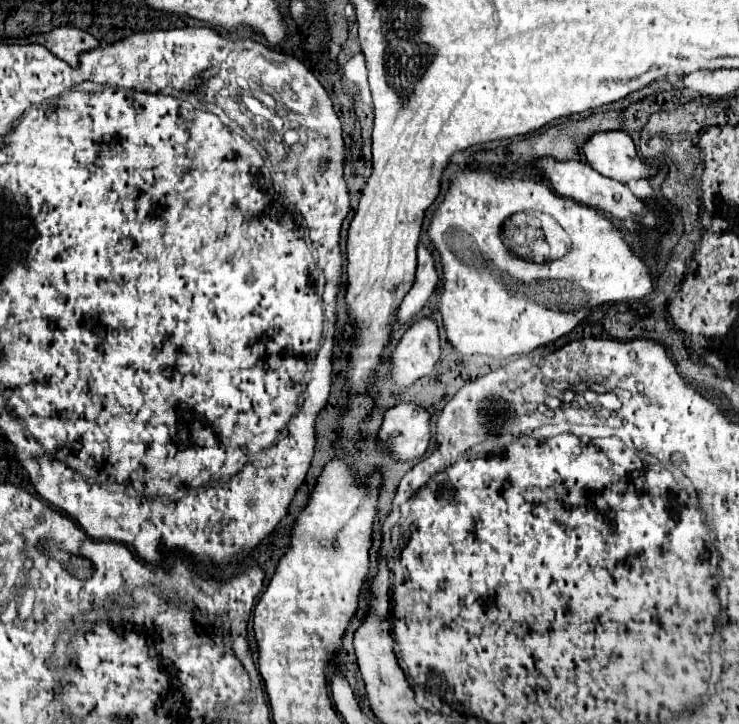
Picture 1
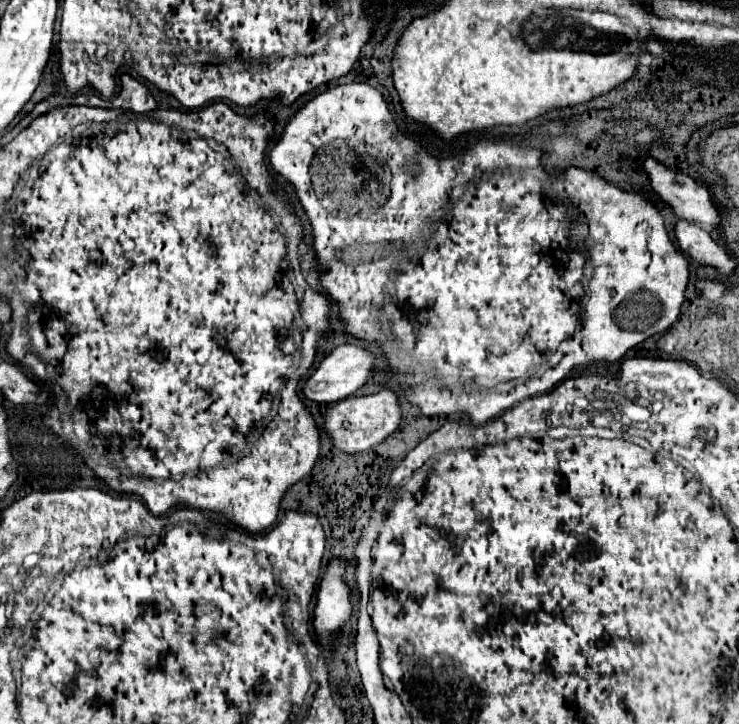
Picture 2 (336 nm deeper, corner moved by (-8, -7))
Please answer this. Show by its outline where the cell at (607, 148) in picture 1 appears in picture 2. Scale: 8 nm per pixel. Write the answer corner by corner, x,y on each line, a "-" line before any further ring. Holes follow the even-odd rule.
648,157
644,159
642,163
648,179
650,179
650,185
652,189
658,193
658,197
668,205
672,207
672,211
676,213
676,217
680,219
686,219
686,221
692,221
692,223
698,223
698,225
704,225
704,227
714,227
718,225
718,211
716,211
716,205
712,203
712,197
710,193
706,191
706,187
698,185
692,177
684,175
684,173
676,173
668,167
664,167
662,163
658,163
656,159

